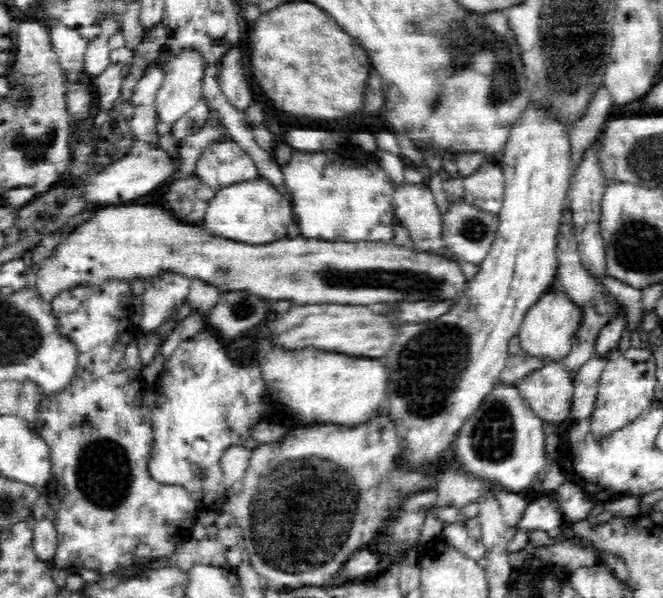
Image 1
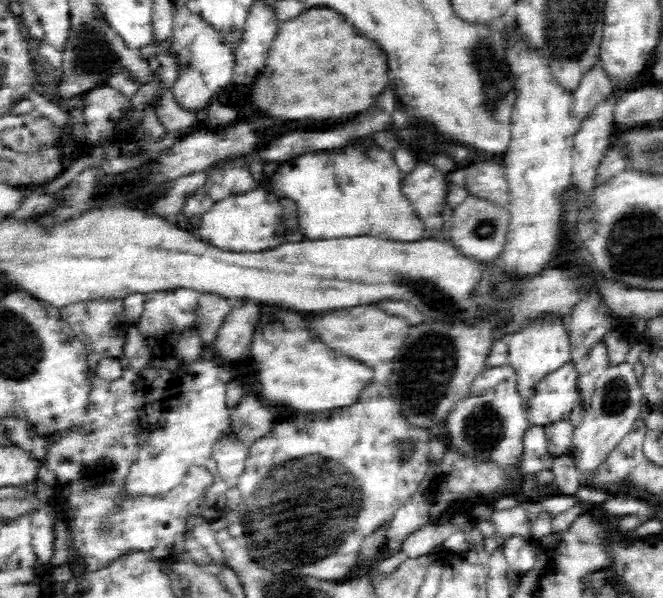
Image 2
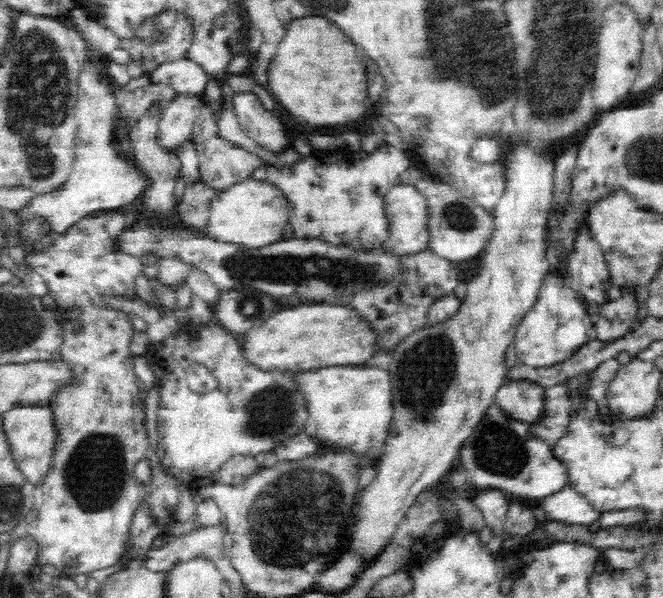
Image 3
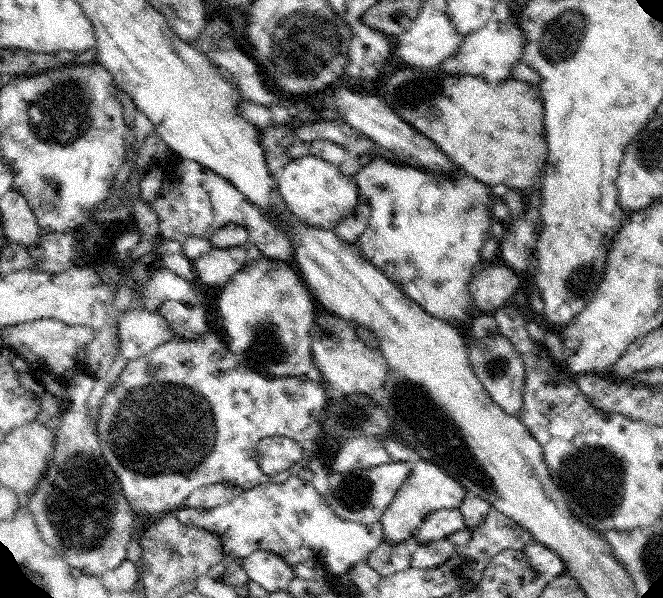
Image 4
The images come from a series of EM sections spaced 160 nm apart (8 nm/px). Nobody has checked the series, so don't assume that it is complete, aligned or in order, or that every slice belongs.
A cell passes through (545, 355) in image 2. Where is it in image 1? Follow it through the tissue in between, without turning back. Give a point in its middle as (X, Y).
(548, 332)

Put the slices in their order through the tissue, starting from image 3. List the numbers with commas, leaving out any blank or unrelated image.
3, 1, 2, 4

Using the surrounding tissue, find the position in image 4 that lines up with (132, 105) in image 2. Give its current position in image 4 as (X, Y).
(326, 21)

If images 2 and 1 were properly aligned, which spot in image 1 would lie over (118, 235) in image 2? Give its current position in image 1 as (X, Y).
(116, 232)

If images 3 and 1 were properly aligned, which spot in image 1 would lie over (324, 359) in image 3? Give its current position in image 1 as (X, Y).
(317, 349)

